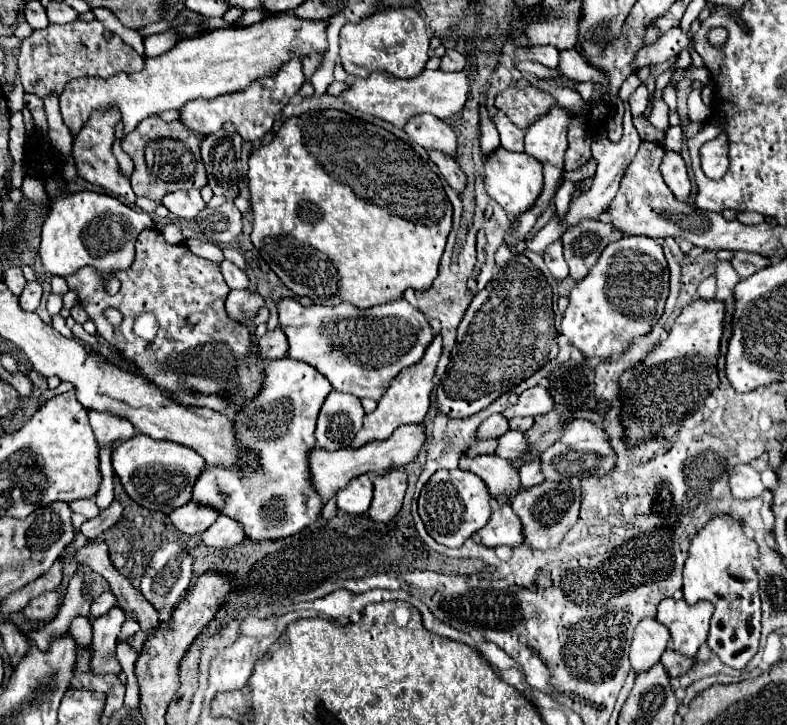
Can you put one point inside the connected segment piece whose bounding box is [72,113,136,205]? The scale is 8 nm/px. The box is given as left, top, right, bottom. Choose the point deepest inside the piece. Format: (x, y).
(91, 149)

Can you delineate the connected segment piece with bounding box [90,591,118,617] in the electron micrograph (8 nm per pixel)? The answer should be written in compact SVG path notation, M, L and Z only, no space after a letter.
M102 593L100 597L96 597L94 599L94 603L92 603L92 615L104 615L104 613L108 613L112 607L116 607L118 605L118 599L116 599L116 595L114 593Z

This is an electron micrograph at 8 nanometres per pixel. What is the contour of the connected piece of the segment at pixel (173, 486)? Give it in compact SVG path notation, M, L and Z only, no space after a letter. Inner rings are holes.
M136 433L128 441L116 443L112 449L112 467L130 499L150 511L160 513L170 513L190 501L192 485L204 465L204 459L200 459L196 451L170 441L156 441L142 433Z

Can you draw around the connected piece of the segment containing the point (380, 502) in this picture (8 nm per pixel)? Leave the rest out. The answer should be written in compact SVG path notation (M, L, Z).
M390 469L386 475L374 479L374 499L370 509L364 513L368 519L388 523L396 517L402 507L406 491L406 473L402 469Z

